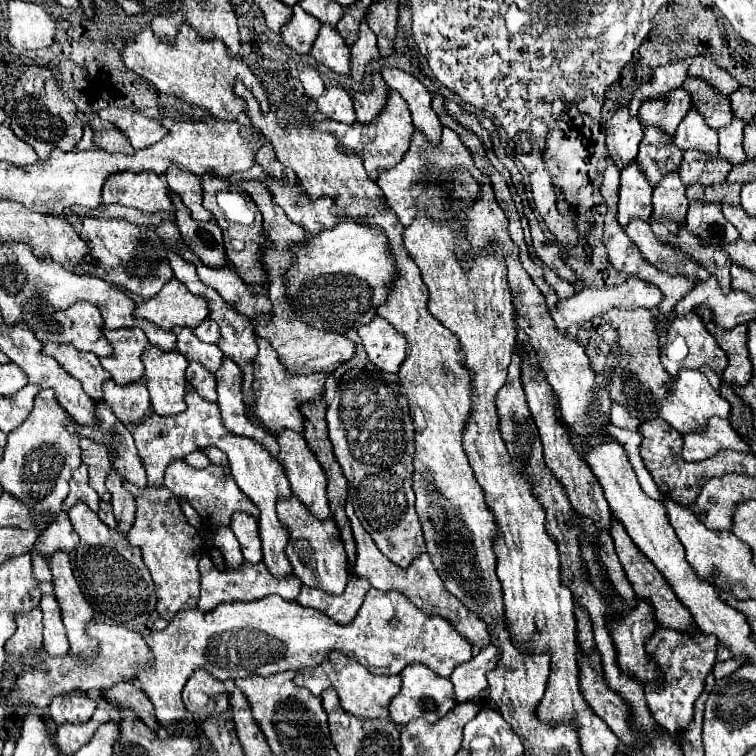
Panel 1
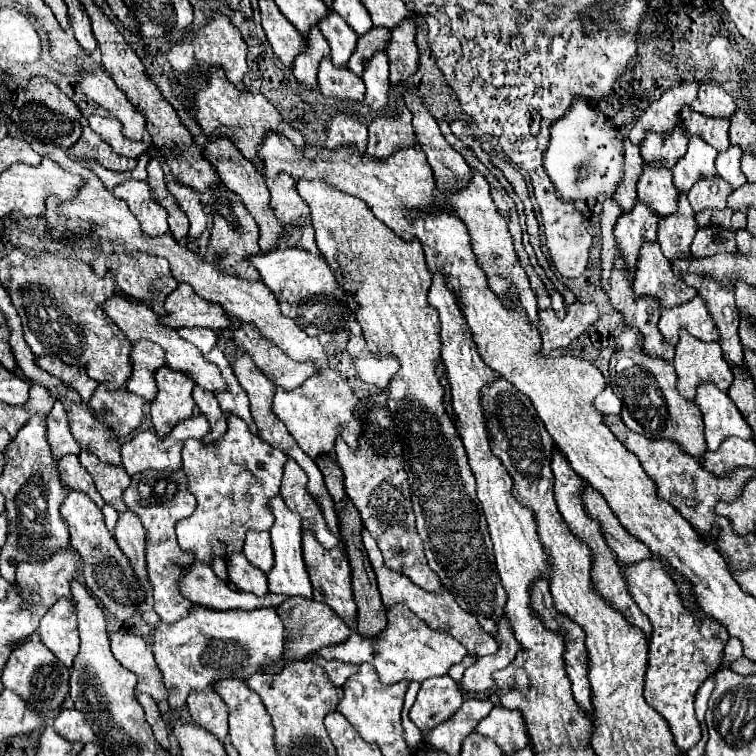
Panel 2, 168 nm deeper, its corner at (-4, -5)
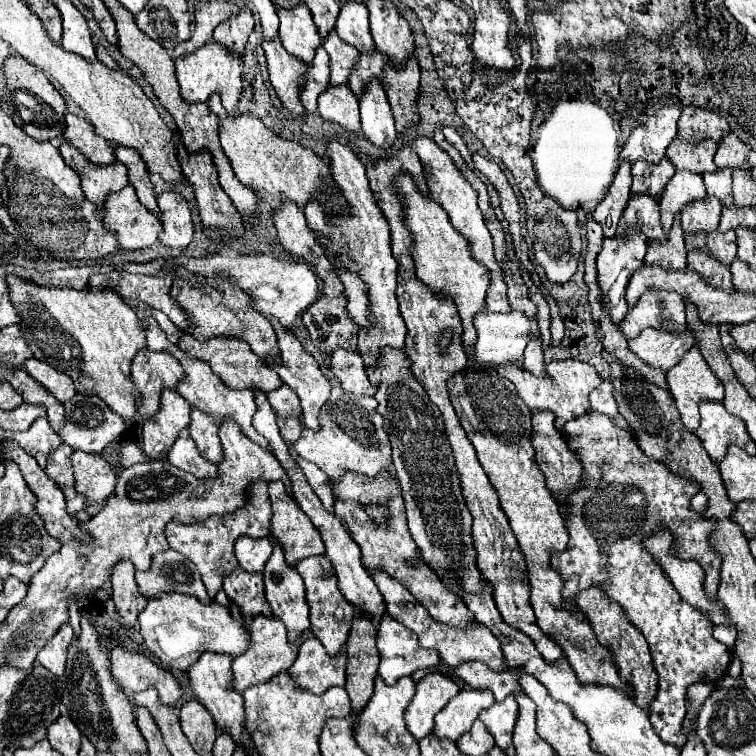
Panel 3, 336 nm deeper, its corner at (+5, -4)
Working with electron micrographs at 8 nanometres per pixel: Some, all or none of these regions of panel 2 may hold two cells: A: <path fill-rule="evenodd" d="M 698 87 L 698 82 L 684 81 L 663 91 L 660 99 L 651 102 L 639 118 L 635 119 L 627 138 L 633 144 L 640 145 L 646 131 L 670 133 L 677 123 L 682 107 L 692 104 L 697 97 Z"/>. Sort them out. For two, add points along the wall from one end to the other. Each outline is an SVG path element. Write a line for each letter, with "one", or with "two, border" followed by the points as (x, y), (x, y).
A: one

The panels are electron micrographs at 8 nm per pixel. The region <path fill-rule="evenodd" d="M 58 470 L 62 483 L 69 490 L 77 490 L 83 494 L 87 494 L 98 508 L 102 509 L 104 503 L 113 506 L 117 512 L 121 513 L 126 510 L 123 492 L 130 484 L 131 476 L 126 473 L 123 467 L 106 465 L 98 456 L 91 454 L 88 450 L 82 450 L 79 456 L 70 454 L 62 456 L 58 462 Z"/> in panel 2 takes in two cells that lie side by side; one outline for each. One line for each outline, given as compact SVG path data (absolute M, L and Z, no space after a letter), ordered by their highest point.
M82 450L78 458L80 464L90 474L104 503L113 506L119 513L124 512L127 507L124 503L123 492L131 481L131 476L126 473L126 470L123 467L106 465L88 450Z
M70 454L62 456L58 462L58 470L62 483L69 490L77 490L83 494L87 494L95 503L98 508L102 509L104 506L104 499L100 496L98 490L90 474L80 464L78 456Z

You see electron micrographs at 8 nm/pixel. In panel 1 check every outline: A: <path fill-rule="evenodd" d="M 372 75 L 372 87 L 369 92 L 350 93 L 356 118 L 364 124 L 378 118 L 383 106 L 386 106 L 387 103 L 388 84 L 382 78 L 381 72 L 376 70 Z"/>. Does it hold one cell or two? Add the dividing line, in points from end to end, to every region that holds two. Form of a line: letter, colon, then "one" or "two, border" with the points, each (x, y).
A: one

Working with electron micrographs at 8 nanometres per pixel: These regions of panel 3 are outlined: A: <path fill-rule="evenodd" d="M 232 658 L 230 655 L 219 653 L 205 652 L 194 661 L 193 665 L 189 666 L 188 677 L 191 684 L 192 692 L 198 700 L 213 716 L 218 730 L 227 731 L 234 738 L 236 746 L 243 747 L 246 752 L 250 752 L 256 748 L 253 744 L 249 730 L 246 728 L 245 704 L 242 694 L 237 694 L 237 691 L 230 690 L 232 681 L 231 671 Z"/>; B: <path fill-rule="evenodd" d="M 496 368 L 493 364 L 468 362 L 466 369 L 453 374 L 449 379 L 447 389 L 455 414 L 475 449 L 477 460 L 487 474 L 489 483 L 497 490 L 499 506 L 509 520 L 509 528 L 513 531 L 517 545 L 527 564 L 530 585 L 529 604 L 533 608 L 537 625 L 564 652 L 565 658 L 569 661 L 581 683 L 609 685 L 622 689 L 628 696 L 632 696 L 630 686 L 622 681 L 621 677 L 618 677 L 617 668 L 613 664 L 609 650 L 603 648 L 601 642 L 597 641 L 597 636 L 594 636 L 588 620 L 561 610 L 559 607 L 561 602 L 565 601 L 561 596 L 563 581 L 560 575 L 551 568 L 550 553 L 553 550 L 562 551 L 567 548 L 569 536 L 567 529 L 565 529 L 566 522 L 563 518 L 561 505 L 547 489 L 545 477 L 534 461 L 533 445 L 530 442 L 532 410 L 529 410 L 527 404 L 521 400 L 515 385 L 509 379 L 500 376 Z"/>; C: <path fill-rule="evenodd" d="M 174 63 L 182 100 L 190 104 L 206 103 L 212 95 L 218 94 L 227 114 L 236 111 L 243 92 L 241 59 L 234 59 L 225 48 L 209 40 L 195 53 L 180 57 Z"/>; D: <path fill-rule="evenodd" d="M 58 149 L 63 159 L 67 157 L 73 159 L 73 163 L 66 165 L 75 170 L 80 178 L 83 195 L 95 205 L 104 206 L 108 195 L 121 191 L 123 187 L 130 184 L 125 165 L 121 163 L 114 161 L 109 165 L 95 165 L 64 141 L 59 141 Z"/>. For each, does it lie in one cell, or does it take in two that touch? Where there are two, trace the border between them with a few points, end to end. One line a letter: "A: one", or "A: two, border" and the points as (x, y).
A: one
B: one
C: one
D: one

